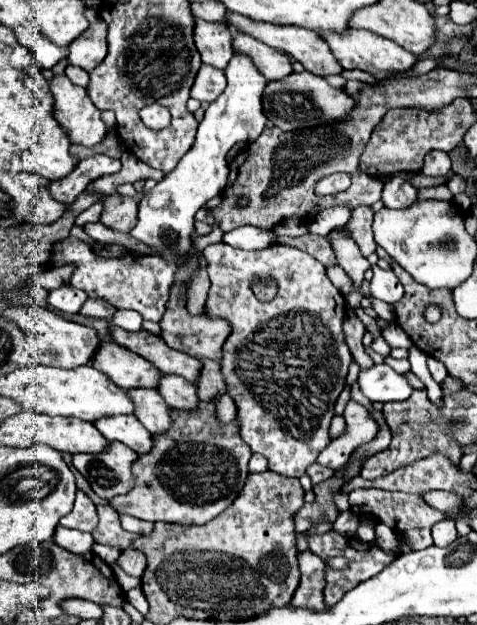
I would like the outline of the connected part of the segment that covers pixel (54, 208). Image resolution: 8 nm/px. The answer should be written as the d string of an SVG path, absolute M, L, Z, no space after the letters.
M39 187L39 199L37 199L35 209L33 209L31 215L29 215L29 221L31 221L31 223L49 225L51 221L57 221L57 219L63 215L65 207L67 207L67 205L55 201L45 187Z

